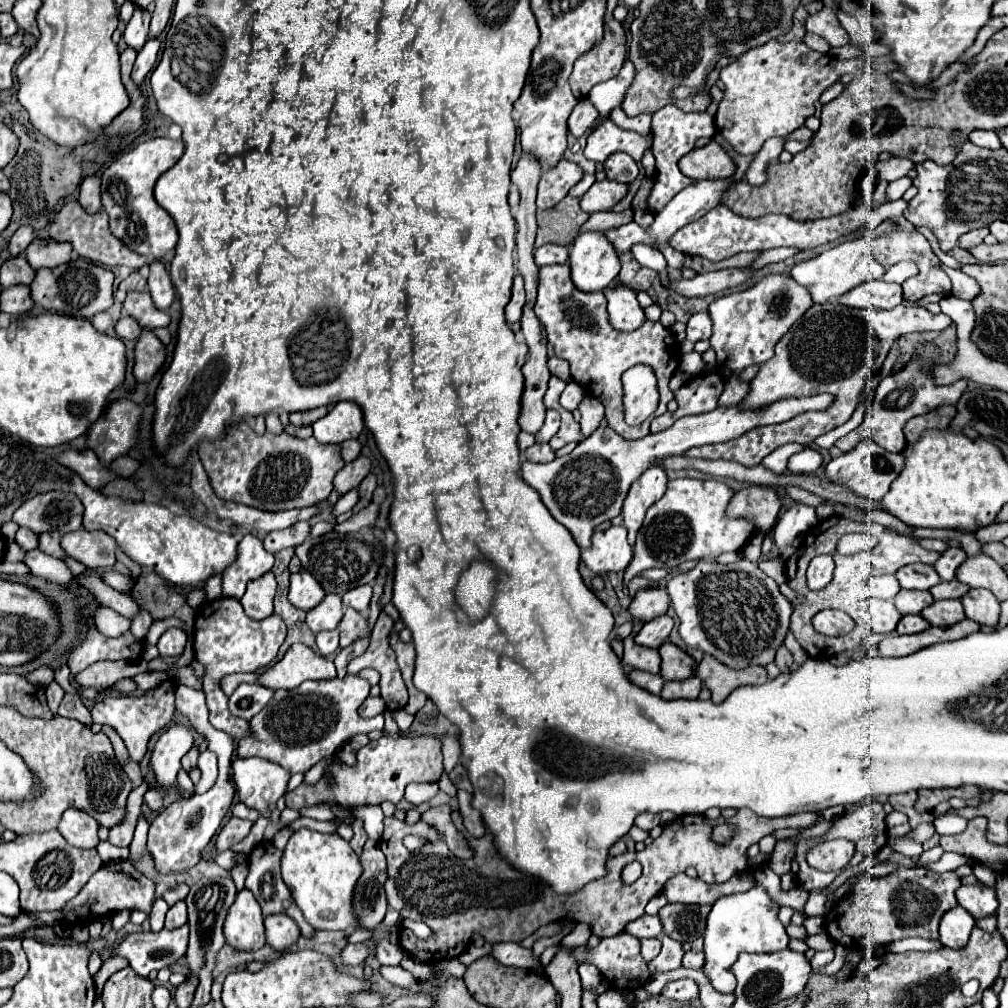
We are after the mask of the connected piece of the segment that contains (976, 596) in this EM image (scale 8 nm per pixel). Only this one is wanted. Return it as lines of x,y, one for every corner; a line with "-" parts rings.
970,589
966,597
960,599
964,605
964,613
968,619
986,625
986,627
996,627
998,617
1000,617
1000,603
998,599
986,591
986,589

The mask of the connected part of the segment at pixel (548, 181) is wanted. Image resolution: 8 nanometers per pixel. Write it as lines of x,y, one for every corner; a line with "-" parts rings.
562,159
560,165
546,169
538,183
538,197
536,197
538,209
550,209
558,201
562,201
568,195
570,187
582,179
582,175
584,175
582,167
566,159

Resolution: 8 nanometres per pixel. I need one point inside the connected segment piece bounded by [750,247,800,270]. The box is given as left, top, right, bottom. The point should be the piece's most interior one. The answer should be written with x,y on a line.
779,254

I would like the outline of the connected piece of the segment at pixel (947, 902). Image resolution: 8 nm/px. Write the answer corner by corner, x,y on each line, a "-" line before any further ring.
900,867
886,877
864,877
856,889
838,901
838,927
844,935
864,945
888,945
906,937
938,939
938,923
946,911
958,905
956,889
962,885
956,873
934,873
926,867

